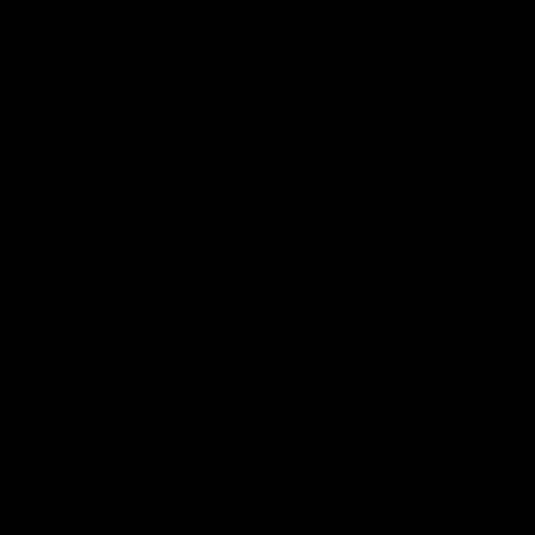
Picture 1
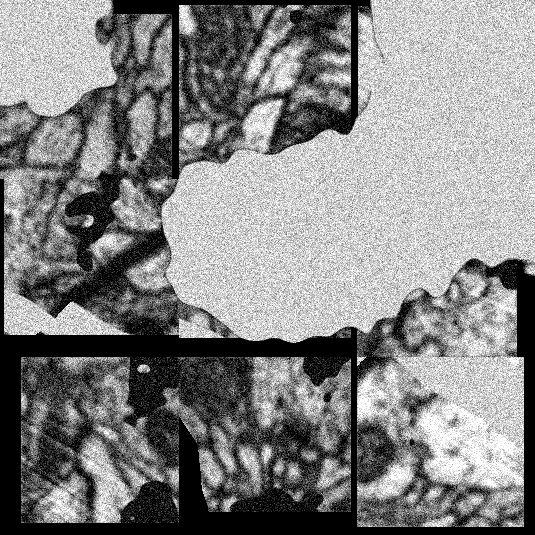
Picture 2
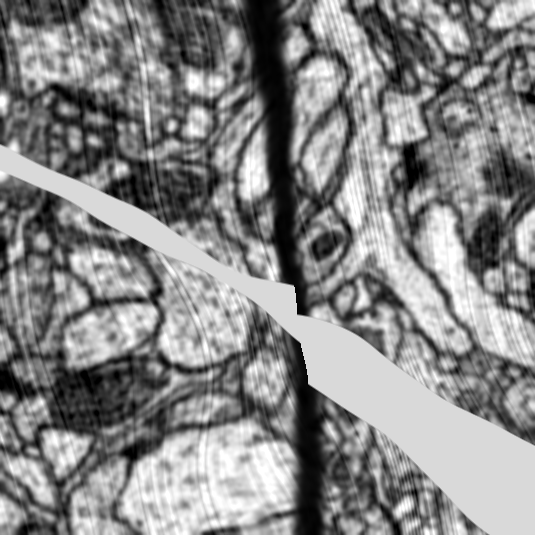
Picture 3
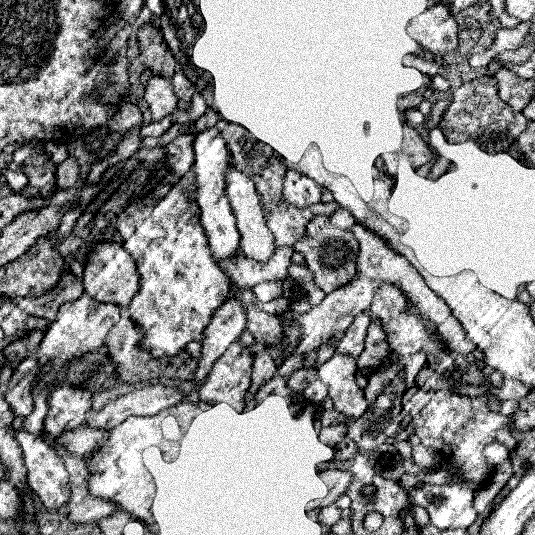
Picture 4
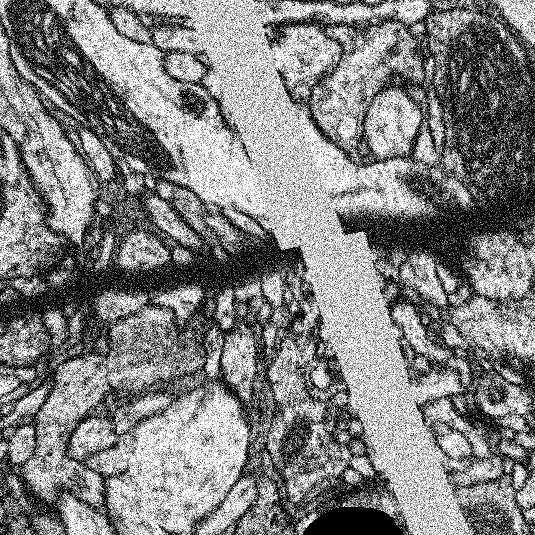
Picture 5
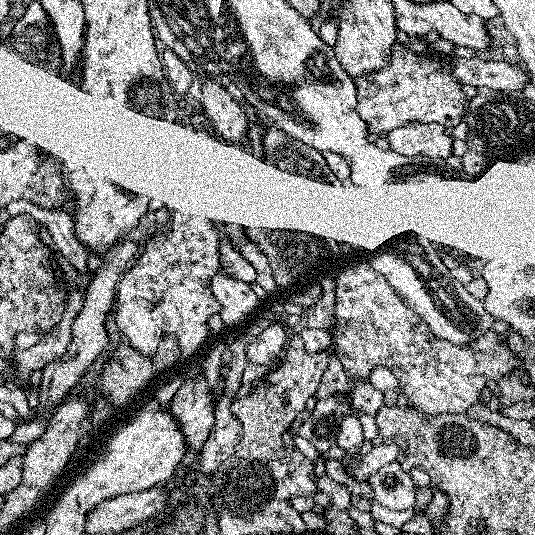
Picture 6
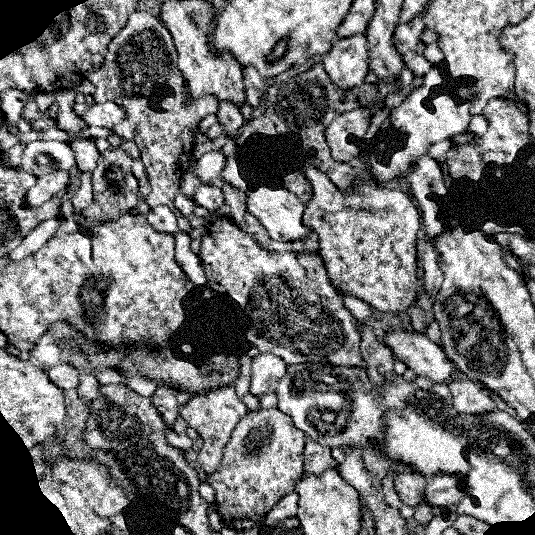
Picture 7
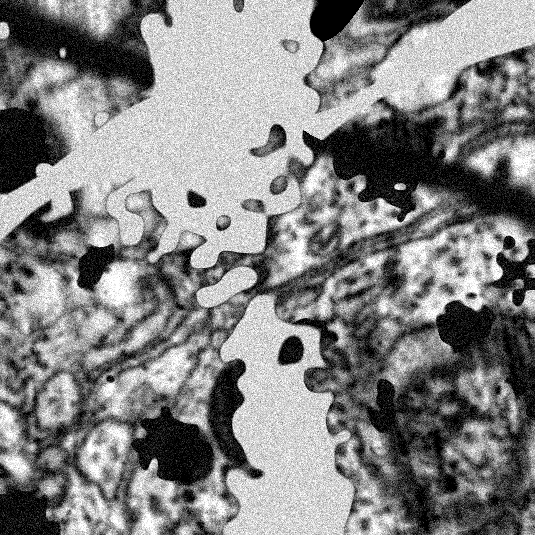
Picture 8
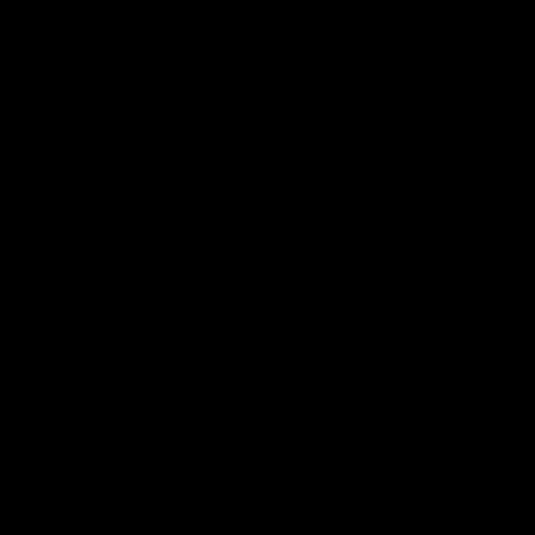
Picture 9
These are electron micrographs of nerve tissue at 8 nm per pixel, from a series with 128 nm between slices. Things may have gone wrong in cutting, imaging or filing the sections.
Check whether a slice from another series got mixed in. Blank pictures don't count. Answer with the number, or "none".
8

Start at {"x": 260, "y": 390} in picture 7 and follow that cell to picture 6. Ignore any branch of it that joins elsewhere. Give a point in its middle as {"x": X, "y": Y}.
{"x": 338, "y": 164}

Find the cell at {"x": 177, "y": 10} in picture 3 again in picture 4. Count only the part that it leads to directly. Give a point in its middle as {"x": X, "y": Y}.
{"x": 155, "y": 56}

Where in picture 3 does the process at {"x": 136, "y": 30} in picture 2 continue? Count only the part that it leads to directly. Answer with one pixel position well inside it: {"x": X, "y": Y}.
{"x": 322, "y": 153}

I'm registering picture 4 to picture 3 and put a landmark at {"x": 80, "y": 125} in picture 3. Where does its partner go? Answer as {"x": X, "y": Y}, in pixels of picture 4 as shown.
{"x": 62, "y": 152}

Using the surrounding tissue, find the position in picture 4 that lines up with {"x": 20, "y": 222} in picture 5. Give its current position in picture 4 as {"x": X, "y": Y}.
{"x": 47, "y": 88}

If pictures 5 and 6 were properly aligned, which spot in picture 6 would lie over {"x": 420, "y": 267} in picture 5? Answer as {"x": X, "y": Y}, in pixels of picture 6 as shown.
{"x": 362, "y": 358}

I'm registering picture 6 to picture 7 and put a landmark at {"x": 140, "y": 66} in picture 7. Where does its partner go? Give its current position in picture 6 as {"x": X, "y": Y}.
{"x": 248, "y": 494}

